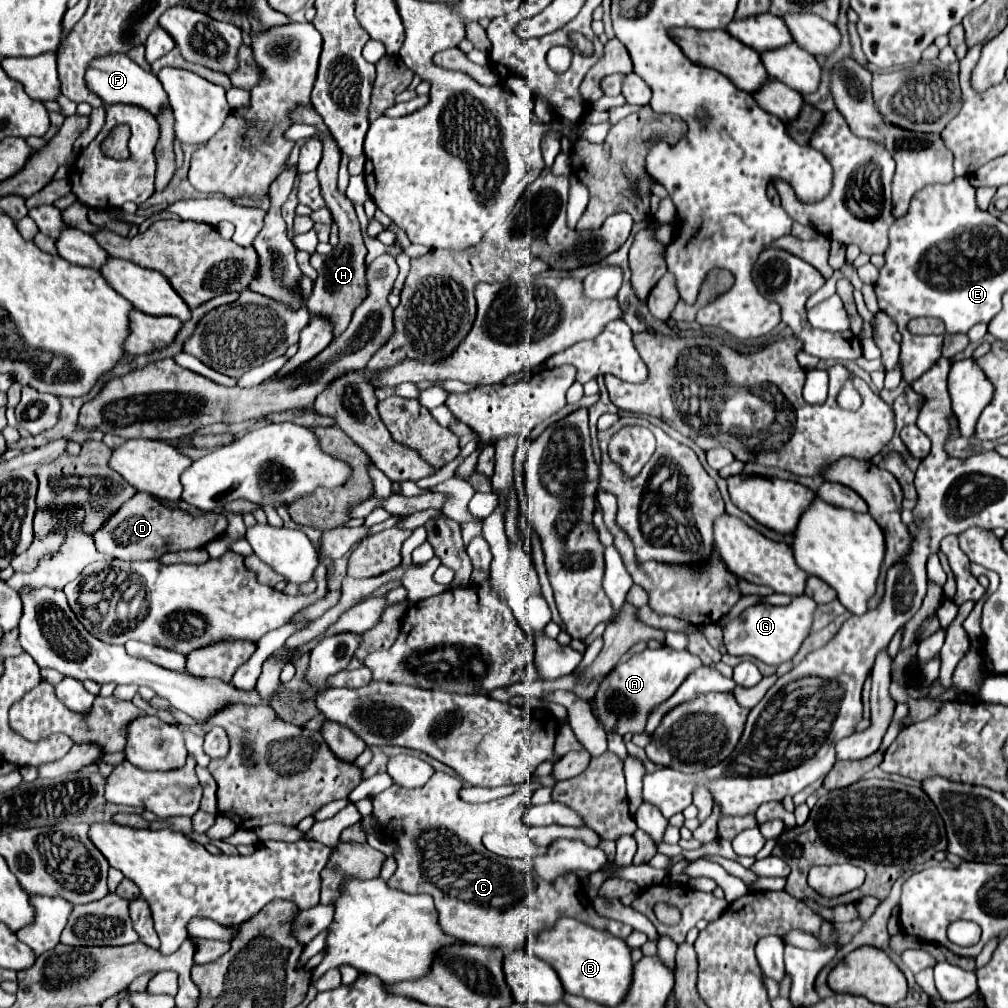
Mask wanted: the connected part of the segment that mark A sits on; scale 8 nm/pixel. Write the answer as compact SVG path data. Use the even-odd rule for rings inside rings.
M660 646L656 650L642 650L638 654L634 654L628 662L624 664L618 664L606 678L604 682L600 684L596 696L594 696L594 704L598 706L596 708L596 716L600 718L604 730L616 730L618 734L626 734L626 732L632 732L632 734L638 734L638 732L644 732L644 726L646 726L646 718L648 718L648 712L668 700L676 690L678 686L694 672L702 666L700 658L690 654L688 650L684 652L678 652L678 650L672 650L670 646ZM622 716L628 716L628 728L620 724L620 718Z

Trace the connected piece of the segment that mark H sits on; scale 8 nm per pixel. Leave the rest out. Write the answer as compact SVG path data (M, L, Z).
M326 204L332 212L334 222L340 228L340 244L330 252L328 258L310 258L312 268L318 272L318 280L314 284L314 290L310 294L310 298L306 300L306 308L310 310L310 314L324 314L328 318L334 320L334 336L342 334L344 328L348 326L352 312L356 310L356 306L360 306L360 302L364 300L366 292L364 292L364 274L366 274L366 266L364 266L364 258L368 254L364 238L362 238L362 230L360 230L360 222L356 218L354 206L352 204Z

